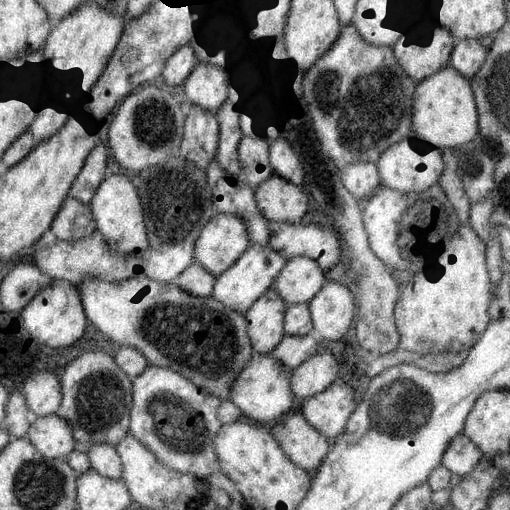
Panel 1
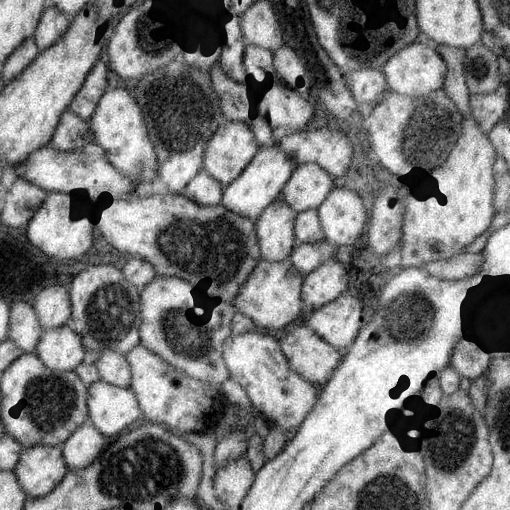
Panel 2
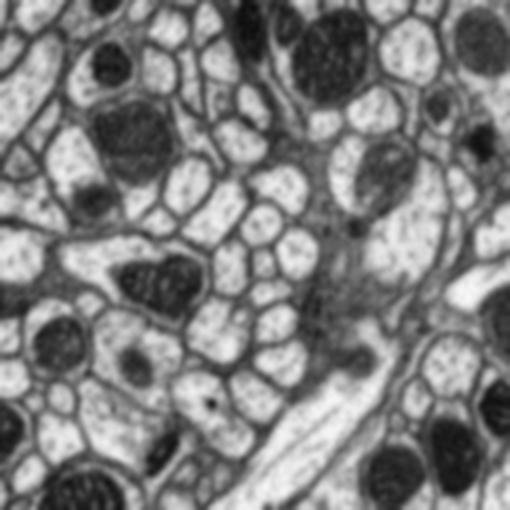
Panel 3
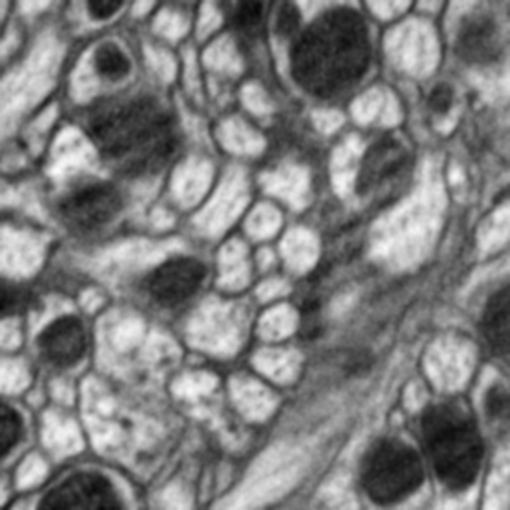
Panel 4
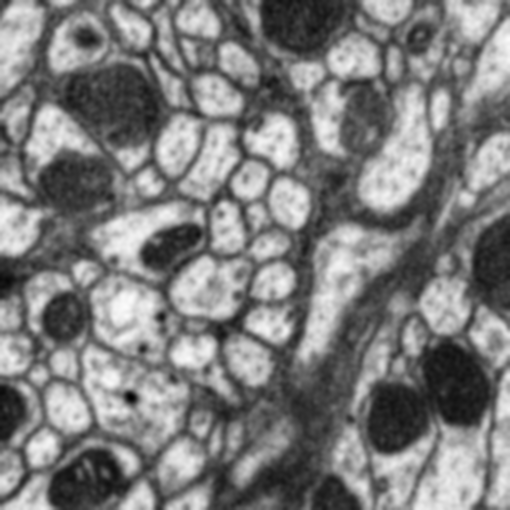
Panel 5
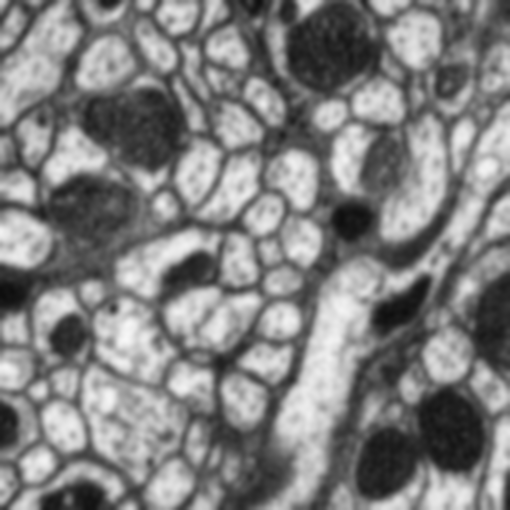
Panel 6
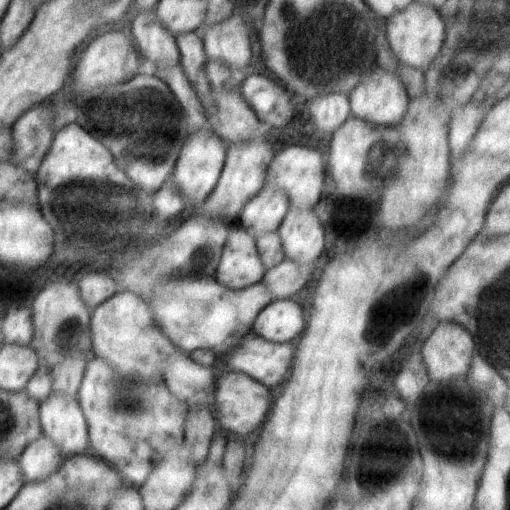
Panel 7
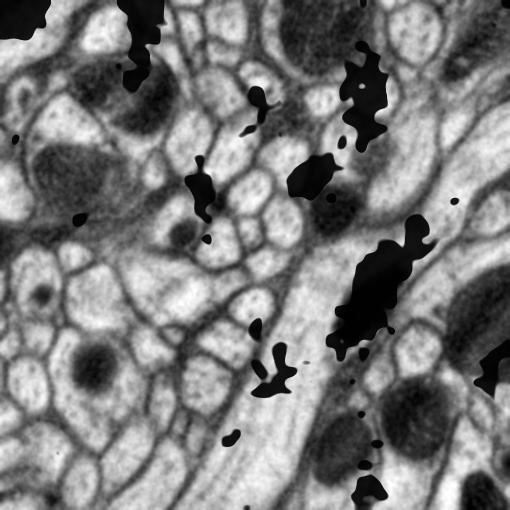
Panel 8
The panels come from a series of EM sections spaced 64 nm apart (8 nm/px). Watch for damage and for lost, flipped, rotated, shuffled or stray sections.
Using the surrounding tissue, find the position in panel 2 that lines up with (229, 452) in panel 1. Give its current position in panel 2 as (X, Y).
(239, 364)

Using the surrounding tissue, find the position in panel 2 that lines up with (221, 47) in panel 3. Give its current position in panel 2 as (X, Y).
(262, 8)

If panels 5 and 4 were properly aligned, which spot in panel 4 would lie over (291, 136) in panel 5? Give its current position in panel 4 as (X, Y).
(308, 178)

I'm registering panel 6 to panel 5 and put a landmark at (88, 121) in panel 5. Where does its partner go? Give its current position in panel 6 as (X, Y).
(107, 146)

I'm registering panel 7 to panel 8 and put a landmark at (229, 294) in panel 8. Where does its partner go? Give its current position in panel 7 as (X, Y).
(255, 310)

